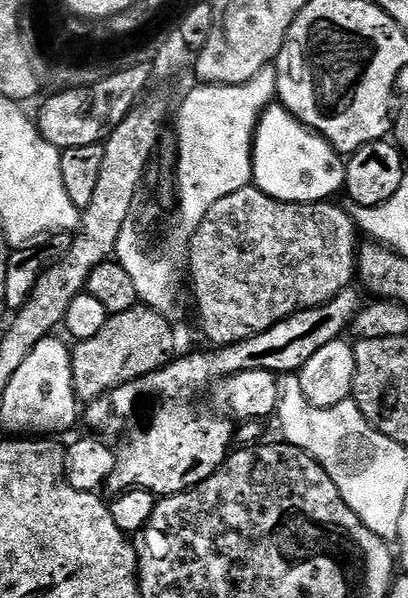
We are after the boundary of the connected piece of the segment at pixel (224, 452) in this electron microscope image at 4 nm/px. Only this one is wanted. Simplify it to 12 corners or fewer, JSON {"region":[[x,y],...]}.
{"region":[[350,286],[232,347],[173,358],[87,404],[124,440],[109,496],[197,487],[234,425],[188,399],[240,371],[292,373],[362,308]]}

